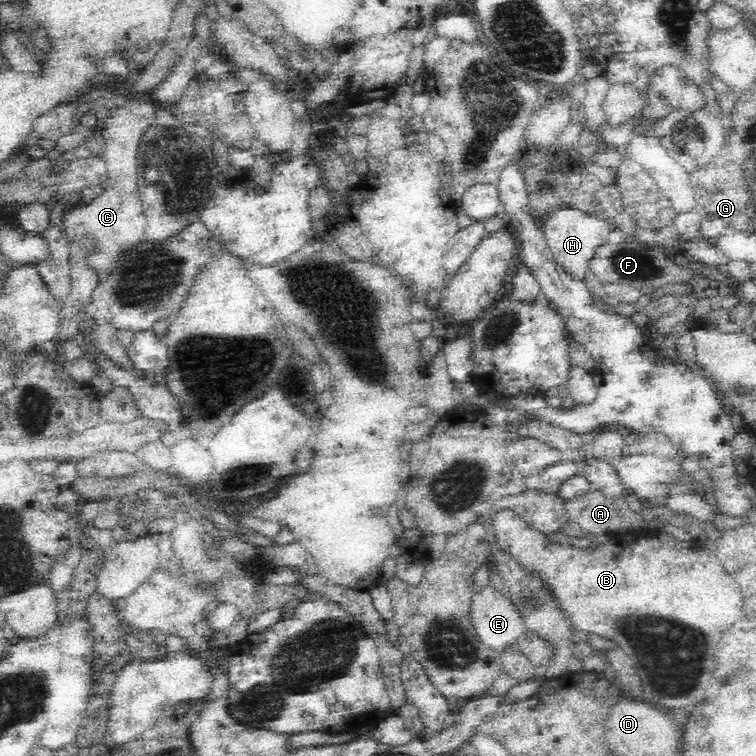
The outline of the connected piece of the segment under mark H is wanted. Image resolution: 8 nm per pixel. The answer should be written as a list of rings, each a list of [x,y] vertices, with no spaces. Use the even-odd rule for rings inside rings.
[[[562,206],[543,216],[539,220],[539,225],[547,243],[547,250],[551,252],[553,259],[573,280],[588,280],[587,264],[594,256],[595,248],[608,242],[611,232],[610,224],[604,220],[598,220],[582,210]]]

